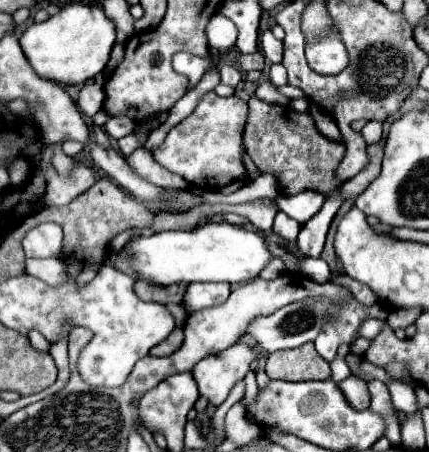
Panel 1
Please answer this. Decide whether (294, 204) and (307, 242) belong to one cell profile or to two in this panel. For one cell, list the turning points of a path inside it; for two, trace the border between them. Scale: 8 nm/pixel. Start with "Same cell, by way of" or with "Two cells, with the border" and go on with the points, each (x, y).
Two cells, with the border (302, 226), (305, 223), (307, 223), (309, 219), (312, 219), (321, 210), (321, 207), (323, 206), (323, 203), (326, 201), (327, 197)

